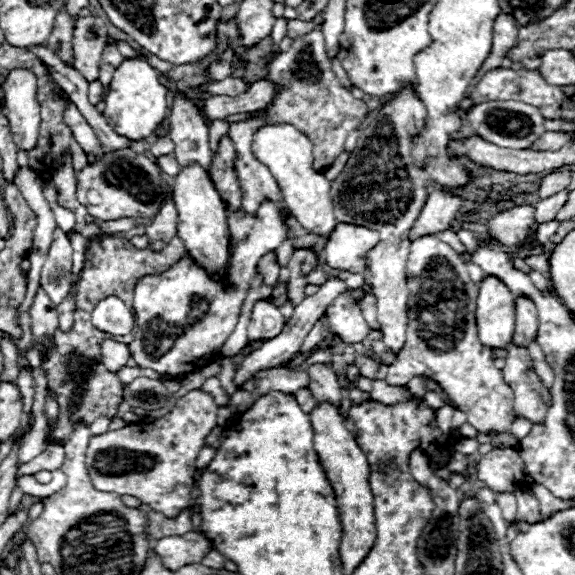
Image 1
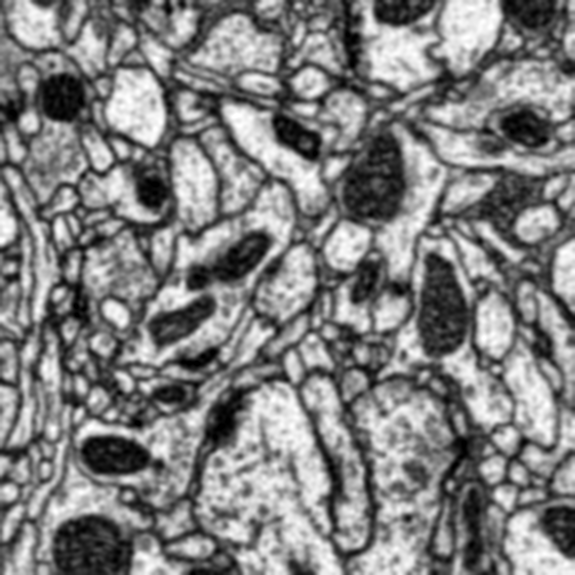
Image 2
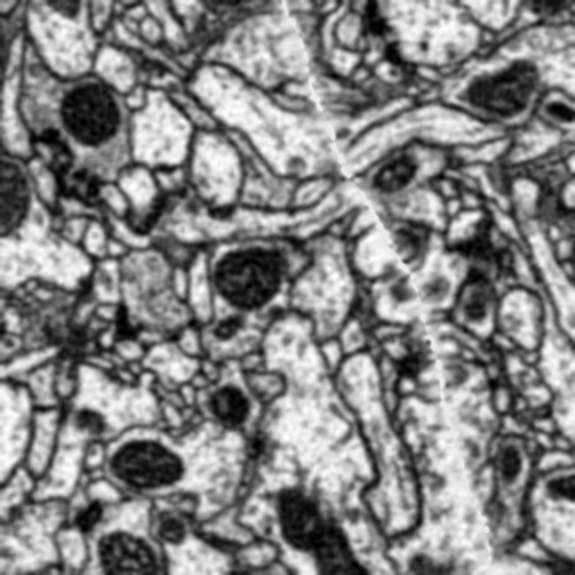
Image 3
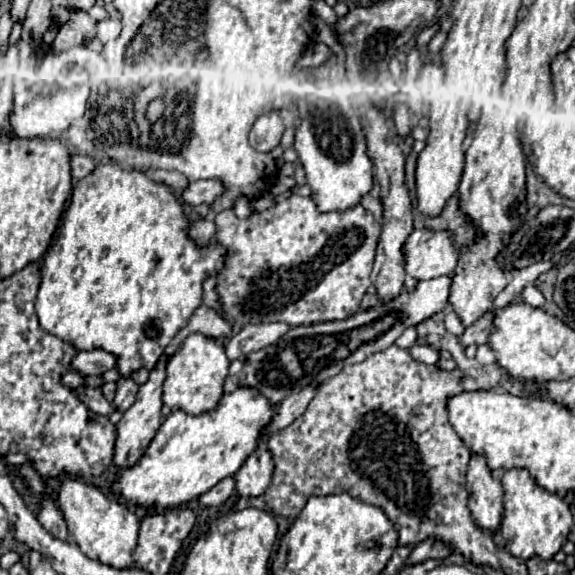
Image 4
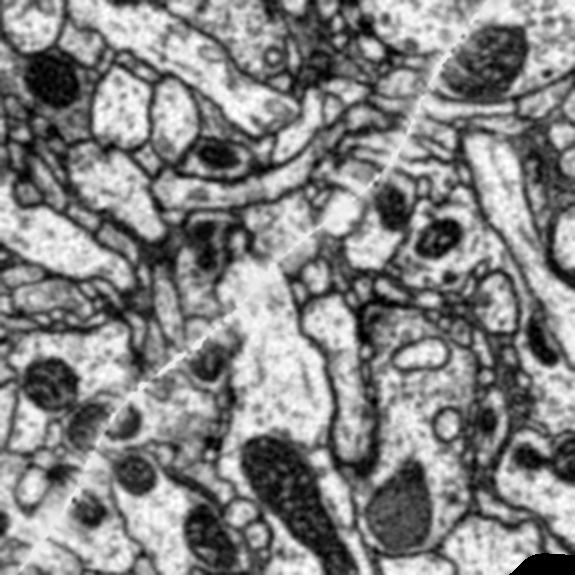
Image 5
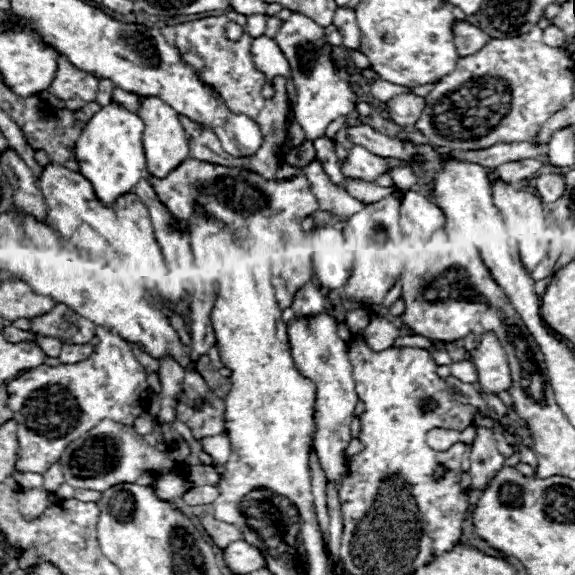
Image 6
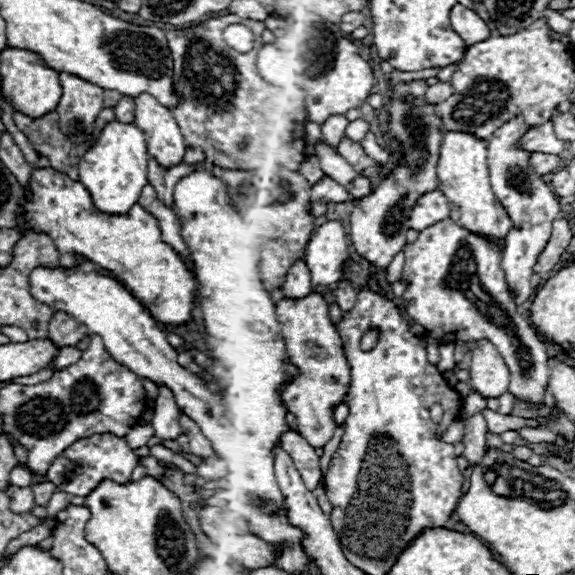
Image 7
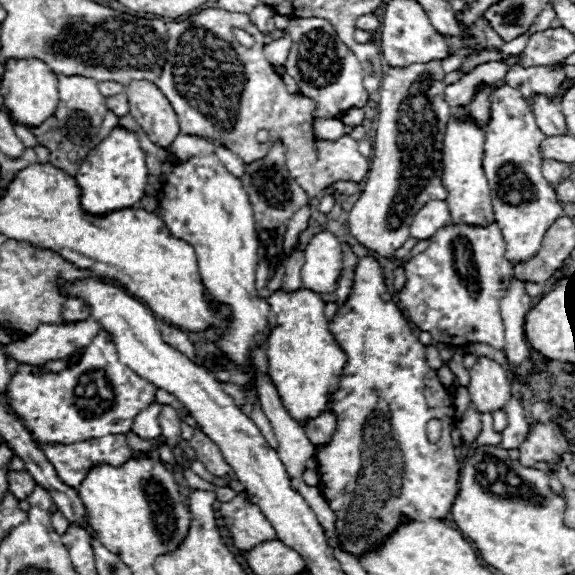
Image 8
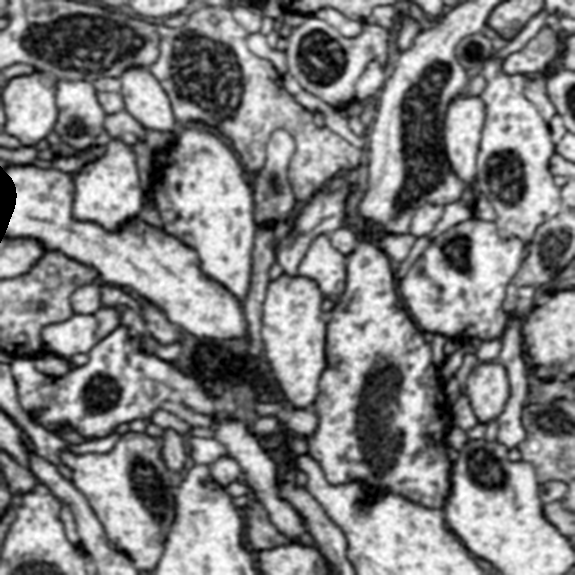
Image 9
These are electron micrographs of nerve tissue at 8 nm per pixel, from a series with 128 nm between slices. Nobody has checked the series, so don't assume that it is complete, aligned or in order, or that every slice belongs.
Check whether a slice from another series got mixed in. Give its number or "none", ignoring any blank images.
4

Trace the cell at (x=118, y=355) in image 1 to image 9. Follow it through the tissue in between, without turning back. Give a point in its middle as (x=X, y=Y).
(x=86, y=301)

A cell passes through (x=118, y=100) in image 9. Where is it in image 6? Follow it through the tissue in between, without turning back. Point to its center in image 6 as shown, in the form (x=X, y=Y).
(x=130, y=101)

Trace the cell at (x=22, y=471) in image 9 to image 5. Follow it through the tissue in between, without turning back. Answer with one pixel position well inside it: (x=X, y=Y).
(x=34, y=485)

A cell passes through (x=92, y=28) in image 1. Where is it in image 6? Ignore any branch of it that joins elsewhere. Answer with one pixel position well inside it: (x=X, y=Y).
(x=77, y=88)

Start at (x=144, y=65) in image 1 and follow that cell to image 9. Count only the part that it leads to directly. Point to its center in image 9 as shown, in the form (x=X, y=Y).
(x=108, y=192)

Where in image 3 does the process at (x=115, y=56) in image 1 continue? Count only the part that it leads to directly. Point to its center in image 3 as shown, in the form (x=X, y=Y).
(x=151, y=31)

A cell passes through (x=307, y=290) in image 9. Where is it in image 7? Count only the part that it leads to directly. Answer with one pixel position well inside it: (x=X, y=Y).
(x=313, y=345)

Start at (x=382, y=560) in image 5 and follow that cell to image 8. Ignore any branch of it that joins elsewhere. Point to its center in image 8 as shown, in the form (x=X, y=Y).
(x=132, y=325)

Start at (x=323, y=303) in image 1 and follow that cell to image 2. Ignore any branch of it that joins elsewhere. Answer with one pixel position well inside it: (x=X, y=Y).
(x=294, y=331)

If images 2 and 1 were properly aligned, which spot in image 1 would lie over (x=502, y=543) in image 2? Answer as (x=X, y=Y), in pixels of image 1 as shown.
(x=503, y=543)

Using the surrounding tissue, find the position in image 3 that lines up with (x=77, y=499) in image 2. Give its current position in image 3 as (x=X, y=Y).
(x=123, y=512)

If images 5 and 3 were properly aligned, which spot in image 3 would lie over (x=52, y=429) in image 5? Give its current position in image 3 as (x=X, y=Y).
(x=90, y=465)

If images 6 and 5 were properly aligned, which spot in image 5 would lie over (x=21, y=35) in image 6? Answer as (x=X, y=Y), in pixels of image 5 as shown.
(x=24, y=7)

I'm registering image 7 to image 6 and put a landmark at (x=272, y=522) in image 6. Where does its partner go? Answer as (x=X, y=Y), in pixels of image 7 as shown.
(x=265, y=515)

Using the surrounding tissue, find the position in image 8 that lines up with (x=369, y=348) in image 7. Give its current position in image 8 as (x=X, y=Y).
(x=368, y=354)

